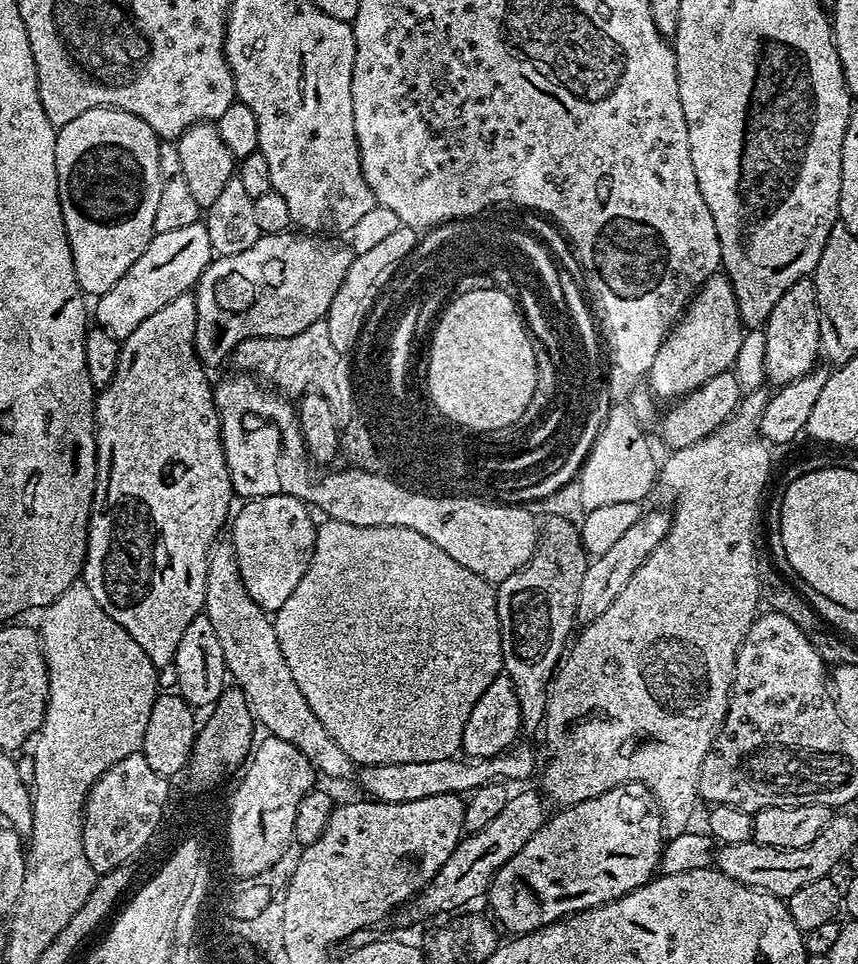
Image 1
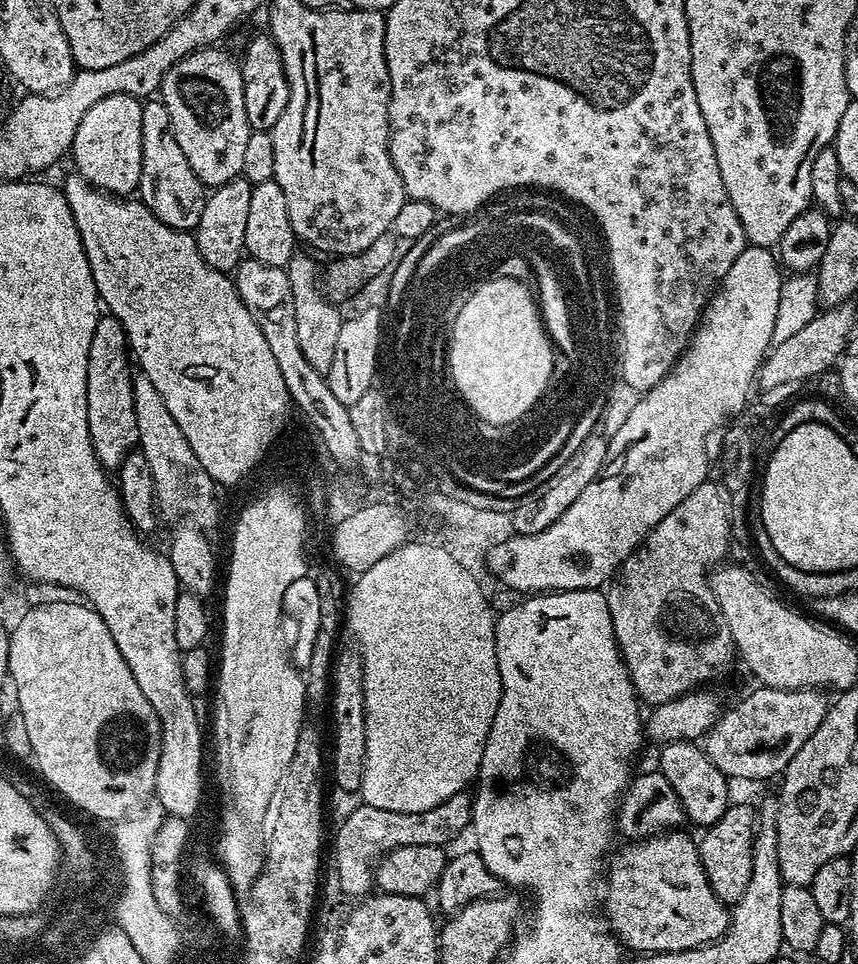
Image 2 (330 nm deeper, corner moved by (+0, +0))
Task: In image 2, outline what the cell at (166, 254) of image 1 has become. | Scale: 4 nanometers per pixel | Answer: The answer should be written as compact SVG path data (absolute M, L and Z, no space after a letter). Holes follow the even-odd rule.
M101 315L99 322L94 326L94 338L90 341L90 358L86 366L86 406L90 422L90 438L96 457L108 470L119 469L124 456L133 451L138 440L133 379L134 364L130 359L128 335L115 316Z

